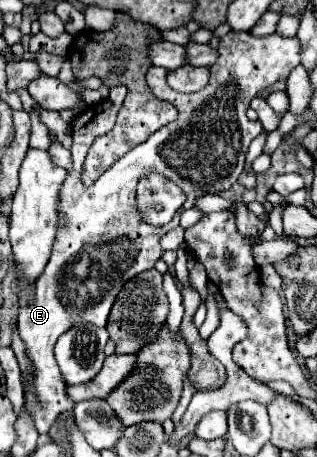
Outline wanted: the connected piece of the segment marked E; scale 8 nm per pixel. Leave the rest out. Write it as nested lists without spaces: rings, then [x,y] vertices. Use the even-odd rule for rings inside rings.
[[[228,32],[220,38],[218,60],[214,72],[204,90],[194,94],[182,94],[166,86],[166,102],[172,102],[180,116],[176,122],[158,130],[150,140],[138,144],[124,154],[114,166],[106,170],[86,188],[80,180],[84,158],[92,142],[110,132],[116,122],[118,108],[126,98],[126,88],[110,88],[108,100],[88,106],[72,122],[72,160],[74,170],[68,174],[60,192],[60,214],[66,220],[66,228],[58,232],[52,248],[52,256],[38,276],[34,286],[20,276],[20,301],[18,310],[18,334],[24,340],[26,354],[32,360],[30,378],[24,382],[26,410],[34,420],[38,434],[48,434],[54,420],[64,410],[72,410],[74,402],[66,398],[66,384],[60,376],[54,344],[56,340],[78,322],[90,320],[96,326],[106,326],[110,308],[122,290],[122,286],[138,276],[142,270],[154,266],[160,258],[160,236],[176,228],[180,212],[194,206],[196,196],[220,194],[228,190],[244,170],[250,142],[264,130],[260,122],[252,122],[246,116],[250,100],[262,90],[270,88],[278,80],[286,80],[288,74],[300,64],[298,38],[282,38],[278,34],[254,38],[248,32]],[[150,174],[162,174],[170,178],[186,194],[186,202],[166,226],[150,226],[138,218],[136,212],[136,184]]]

